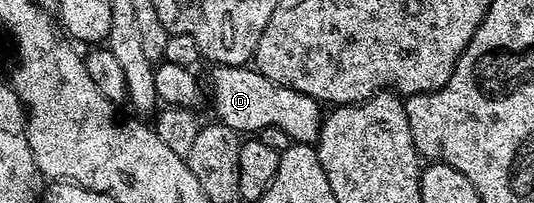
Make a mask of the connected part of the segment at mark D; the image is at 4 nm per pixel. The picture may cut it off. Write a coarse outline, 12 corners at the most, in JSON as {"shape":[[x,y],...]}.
{"shape":[[214,65],[208,97],[240,135],[314,143],[324,109],[246,65]]}

